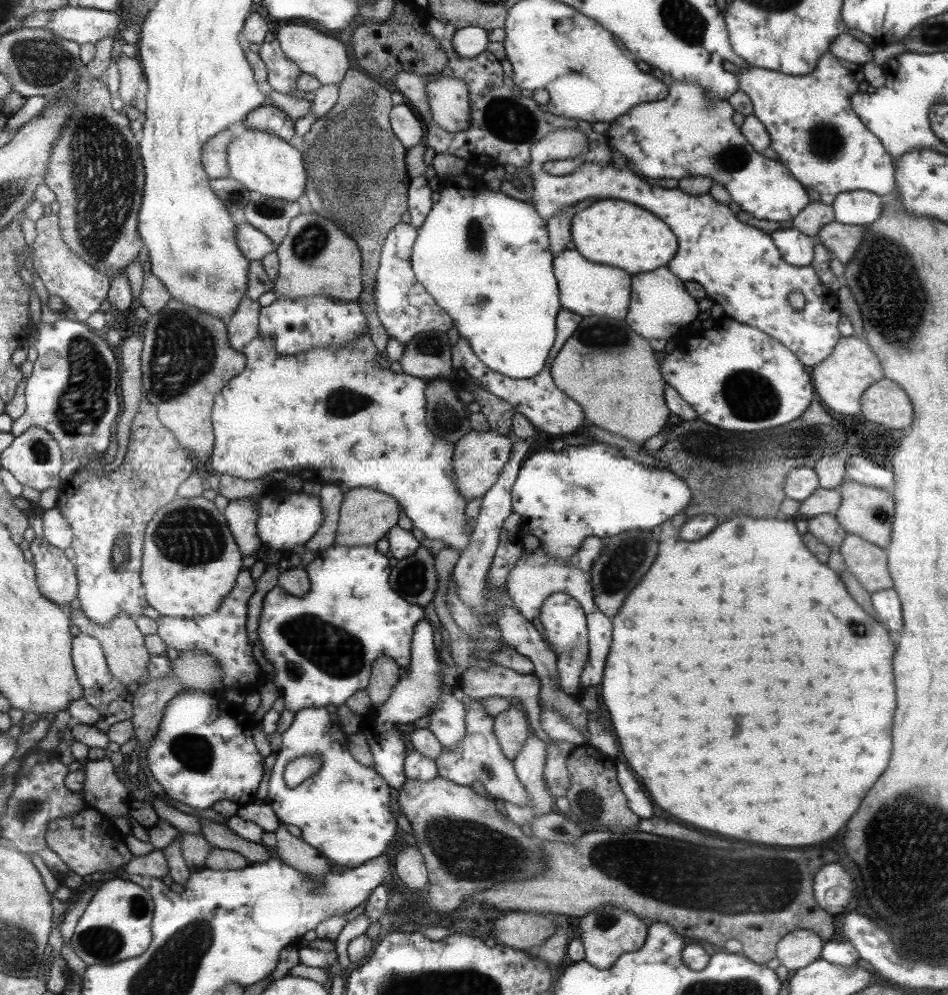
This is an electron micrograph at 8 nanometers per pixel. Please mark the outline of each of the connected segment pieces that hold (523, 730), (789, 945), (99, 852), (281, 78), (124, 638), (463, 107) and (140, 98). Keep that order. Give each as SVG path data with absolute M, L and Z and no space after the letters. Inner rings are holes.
M510 706L495 718L495 732L500 740L501 749L506 758L513 759L522 750L522 745L529 740L531 725L524 709Z
M793 930L777 944L777 958L788 970L800 970L821 958L824 942L812 930Z
M90 806L77 818L62 818L53 821L50 824L48 841L50 847L71 866L71 870L82 877L97 872L112 874L115 869L120 870L122 866L128 866L134 857L126 844L124 834L120 834L111 822L110 816Z
M263 42L258 52L267 68L267 81L278 92L304 98L306 92L298 90L298 79L302 70L281 49L281 42Z
M78 601L70 604L67 611L73 619L73 624L77 625L81 632L94 635L94 638L100 640L105 647L110 668L126 686L132 684L132 682L138 682L138 680L142 680L142 677L146 676L146 673L149 672L152 654L145 645L145 634L142 634L136 620L130 614L120 614L117 618L114 618L114 621L110 622L110 625L102 625L91 620Z
M452 76L440 77L436 81L428 79L425 84L426 90L429 91L430 110L434 122L441 126L443 130L450 133L465 132L470 127L472 117L470 117L470 97L468 85L462 79Z
M122 52L117 59L117 64L121 74L121 98L126 105L132 106L132 111L136 113L140 122L144 122L148 85L144 80L141 62ZM132 101L134 101L134 105L132 105Z

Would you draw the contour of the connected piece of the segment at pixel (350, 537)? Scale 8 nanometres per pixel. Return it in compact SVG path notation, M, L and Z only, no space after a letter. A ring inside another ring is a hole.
M366 486L350 489L344 494L341 504L335 544L338 546L376 545L378 540L386 537L393 526L397 526L400 520L400 507L401 504L393 495L384 494L380 490L366 488Z

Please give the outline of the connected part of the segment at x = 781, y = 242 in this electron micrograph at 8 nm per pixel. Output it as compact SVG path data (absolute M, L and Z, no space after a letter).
M797 228L778 229L772 233L773 241L778 242L778 250L786 254L786 262L794 262L794 266L805 267L812 264L814 247L817 238Z

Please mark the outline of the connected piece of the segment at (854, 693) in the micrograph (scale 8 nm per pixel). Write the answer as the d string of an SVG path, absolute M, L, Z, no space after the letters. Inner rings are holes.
M742 514L732 520L721 518L704 540L682 542L674 538L660 542L652 568L624 600L624 606L614 618L614 642L604 668L602 698L624 758L662 810L694 826L742 840L780 846L820 844L832 838L854 816L862 798L886 770L892 756L892 718L896 710L892 674L894 644L886 642L890 642L888 630L868 616L846 592L840 576L812 554L795 523L782 516L750 518Z

